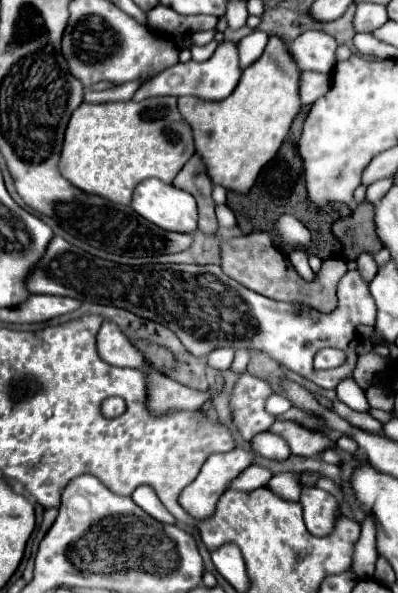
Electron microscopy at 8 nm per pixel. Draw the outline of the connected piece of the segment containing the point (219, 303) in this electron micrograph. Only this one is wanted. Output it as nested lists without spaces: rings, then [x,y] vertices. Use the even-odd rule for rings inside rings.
[[[63,237],[51,239],[47,253],[35,265],[31,277],[27,279],[27,287],[31,293],[59,295],[59,297],[71,297],[71,299],[91,301],[91,303],[99,303],[99,305],[113,305],[113,307],[127,309],[143,319],[163,323],[169,329],[173,329],[173,333],[179,335],[181,343],[195,357],[207,357],[211,351],[223,349],[223,347],[261,351],[261,353],[269,355],[271,359],[275,359],[277,363],[281,363],[283,367],[303,375],[305,379],[311,379],[311,381],[317,379],[317,385],[321,385],[323,389],[335,389],[343,377],[353,373],[355,363],[357,363],[355,347],[359,343],[359,335],[357,335],[355,327],[357,325],[373,325],[373,321],[375,321],[373,299],[369,297],[367,283],[363,283],[363,279],[359,277],[357,271],[348,271],[341,278],[342,301],[340,300],[333,313],[323,315],[323,313],[317,313],[315,309],[309,309],[305,305],[289,305],[289,303],[273,301],[259,293],[253,293],[251,289],[243,287],[235,279],[227,277],[219,265],[161,265],[161,263],[141,265],[141,267],[117,265],[113,261],[105,261],[105,259],[99,259],[99,257],[93,257],[93,255],[81,251],[79,247],[67,243]],[[323,347],[341,349],[347,357],[345,363],[337,369],[327,369],[327,371],[313,369],[313,355]]]

